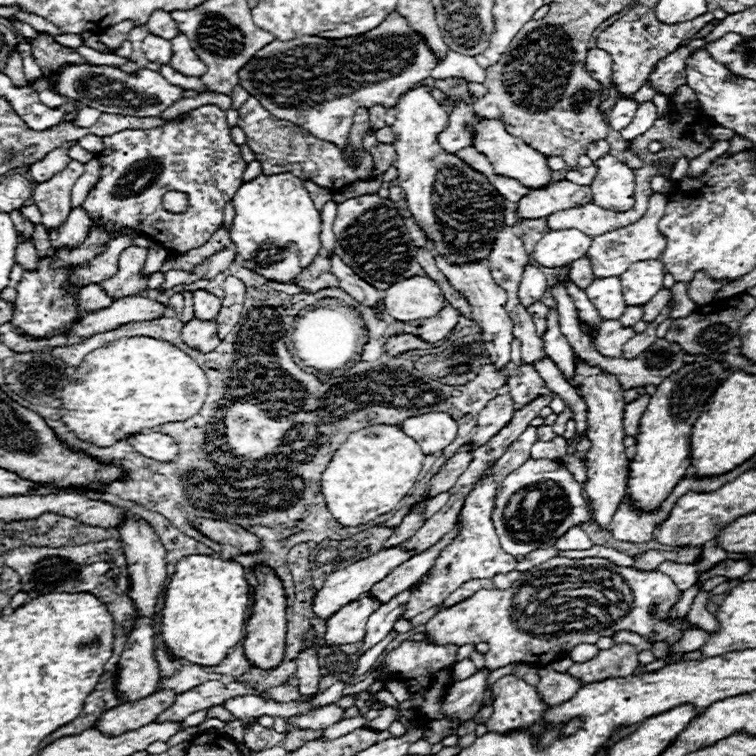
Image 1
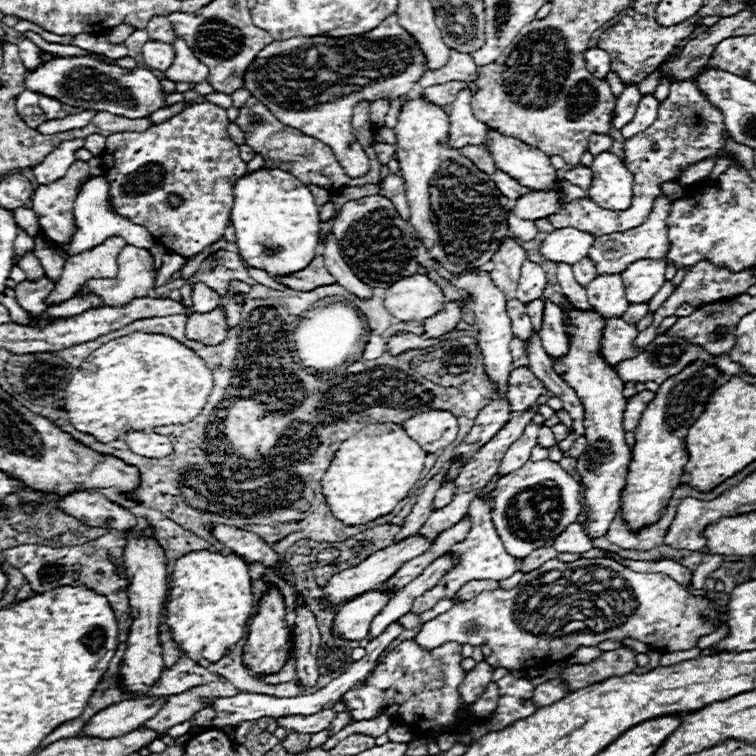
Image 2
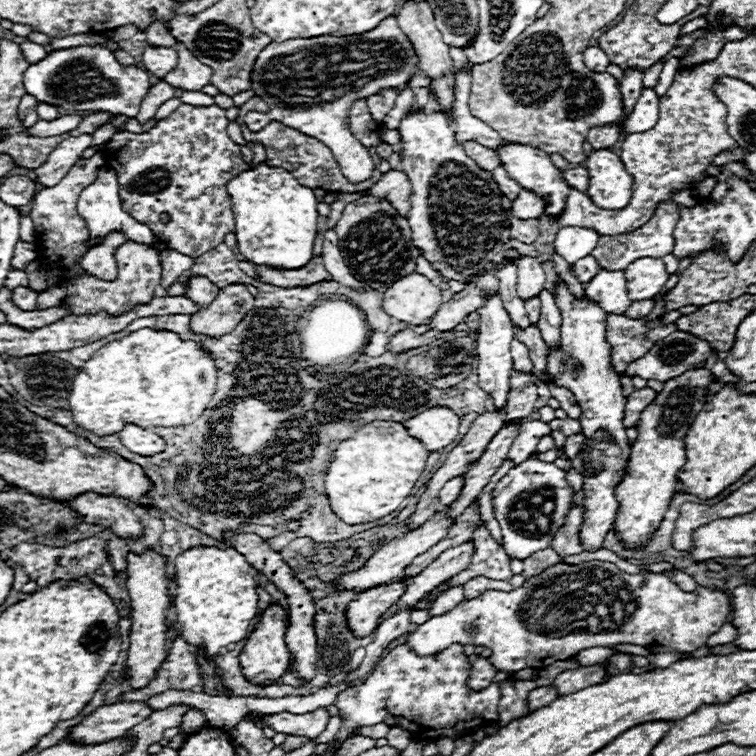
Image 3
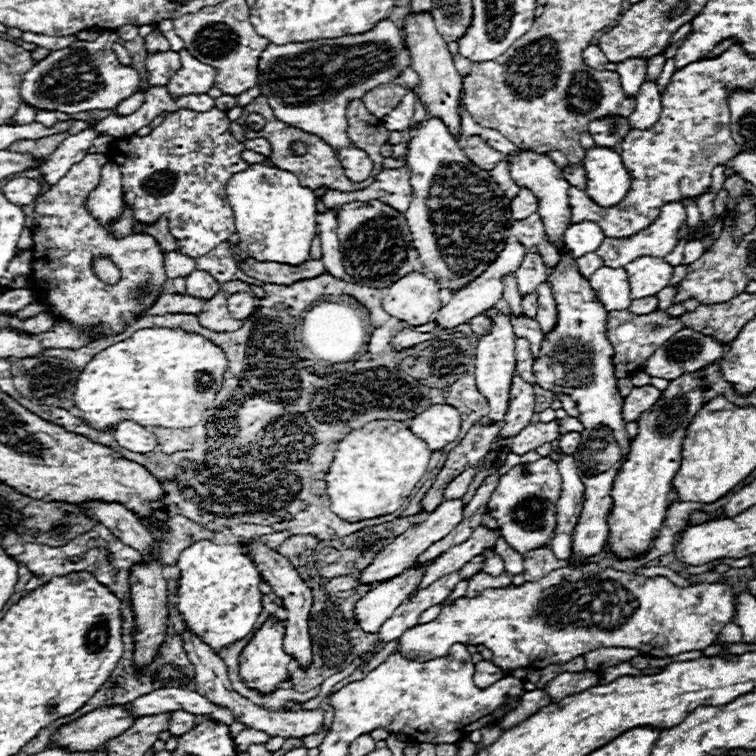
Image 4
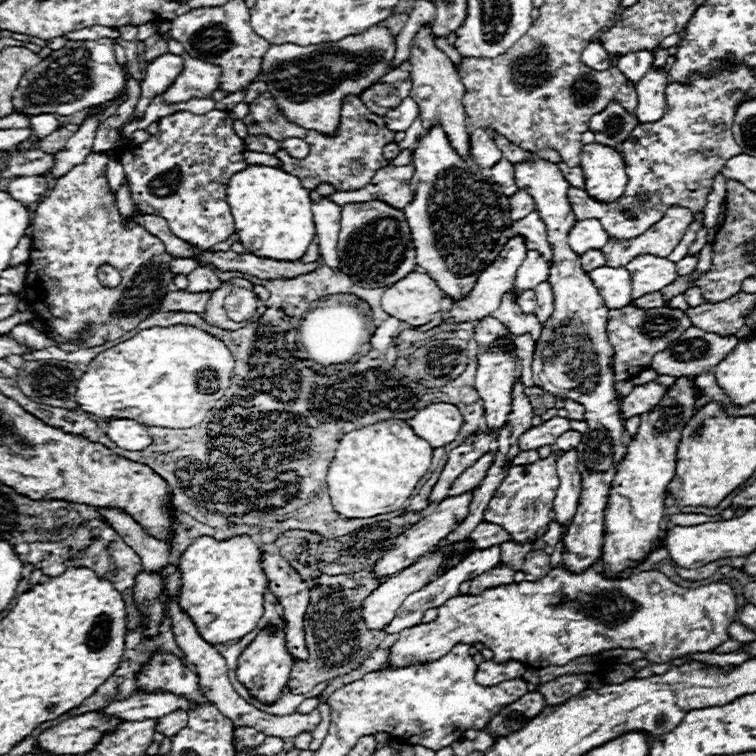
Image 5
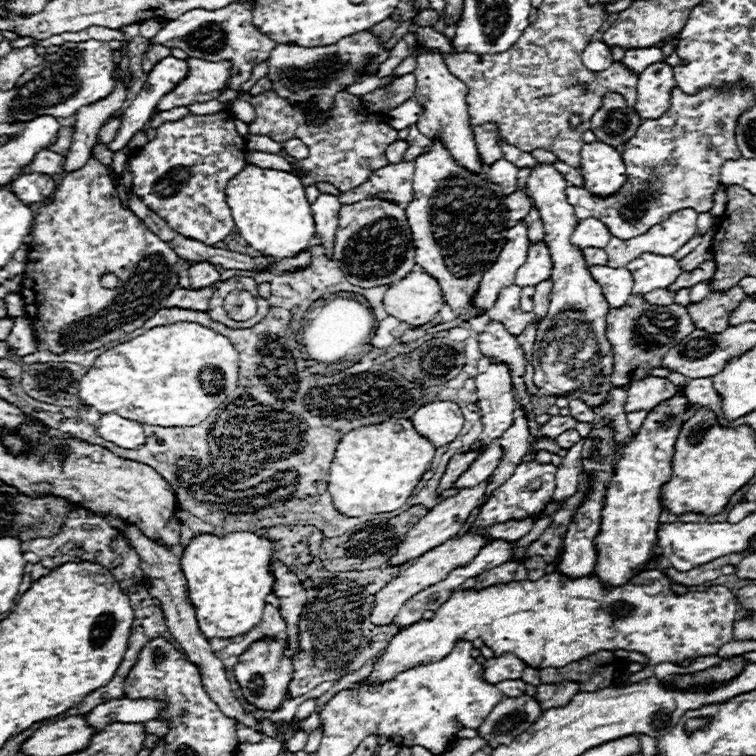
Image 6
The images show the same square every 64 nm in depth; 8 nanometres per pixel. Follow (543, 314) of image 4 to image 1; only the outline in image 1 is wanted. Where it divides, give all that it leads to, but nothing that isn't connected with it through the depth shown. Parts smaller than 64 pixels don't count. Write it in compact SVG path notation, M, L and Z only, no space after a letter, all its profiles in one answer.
M550 310L550 314L548 314L548 330L542 336L542 340L544 340L544 350L546 350L548 358L562 370L564 378L570 382L576 372L576 362L574 362L574 352L572 352L568 340L560 332L556 310Z

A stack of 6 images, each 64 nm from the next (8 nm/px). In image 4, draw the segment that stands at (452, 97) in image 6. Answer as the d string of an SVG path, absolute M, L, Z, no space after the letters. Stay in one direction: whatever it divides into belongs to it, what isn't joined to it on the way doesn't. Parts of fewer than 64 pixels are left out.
M428 12L408 14L404 20L404 34L406 34L406 44L408 44L410 56L412 56L412 68L420 76L420 86L416 86L414 92L418 94L418 98L422 102L426 102L428 114L442 118L442 122L446 122L446 126L450 126L450 132L456 134L456 138L460 140L460 134L458 134L458 126L460 126L458 100L460 100L462 84L460 84L460 76L454 68L454 60L452 60L452 54L448 50L448 44L436 32L432 14L428 14Z

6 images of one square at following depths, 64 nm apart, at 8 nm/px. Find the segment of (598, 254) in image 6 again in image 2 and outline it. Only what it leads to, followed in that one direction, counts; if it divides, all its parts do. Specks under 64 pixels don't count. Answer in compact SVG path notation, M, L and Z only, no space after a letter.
M584 258L584 260L576 262L572 268L574 268L576 280L578 280L582 286L590 284L590 282L594 280L594 276L596 276L596 270L594 270L594 264L592 264L590 258Z

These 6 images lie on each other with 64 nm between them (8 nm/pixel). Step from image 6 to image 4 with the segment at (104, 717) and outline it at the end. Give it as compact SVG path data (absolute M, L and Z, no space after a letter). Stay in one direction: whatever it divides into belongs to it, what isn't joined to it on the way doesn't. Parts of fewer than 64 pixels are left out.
M168 686L154 690L152 694L140 696L138 700L124 704L134 716L150 716L150 714L162 714L162 712L174 712L174 710L186 710L192 714L204 714L212 718L214 722L220 724L234 724L234 714L232 710L218 706L210 702L208 698L200 696L198 692L190 688L178 688L178 686Z

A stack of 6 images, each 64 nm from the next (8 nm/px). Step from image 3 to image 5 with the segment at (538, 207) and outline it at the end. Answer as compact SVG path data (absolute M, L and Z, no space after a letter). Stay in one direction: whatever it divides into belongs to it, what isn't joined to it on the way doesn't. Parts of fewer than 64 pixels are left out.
M518 190L514 196L510 196L510 214L512 220L522 220L530 212L534 212L534 200L526 190Z

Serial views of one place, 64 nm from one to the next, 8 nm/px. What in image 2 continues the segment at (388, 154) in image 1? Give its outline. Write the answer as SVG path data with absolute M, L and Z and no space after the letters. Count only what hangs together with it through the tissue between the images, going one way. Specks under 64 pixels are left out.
M372 142L374 144L374 152L380 160L382 166L386 166L390 162L390 158L394 158L394 152L396 152L396 146L392 144L382 144L382 142Z

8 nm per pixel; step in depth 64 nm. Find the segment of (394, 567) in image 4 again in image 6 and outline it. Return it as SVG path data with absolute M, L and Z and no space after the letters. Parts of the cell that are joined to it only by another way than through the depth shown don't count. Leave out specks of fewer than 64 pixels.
M486 482L470 488L470 490L460 490L456 496L450 496L442 502L438 502L418 524L414 524L408 534L402 538L402 542L398 544L398 550L396 554L390 558L390 566L402 566L402 564L408 564L412 562L414 558L422 556L424 552L432 550L434 546L440 546L444 544L446 540L454 538L458 534L458 530L462 528L462 524L466 522L466 518L470 516L470 512L482 504L482 498L484 498L484 488L486 488Z

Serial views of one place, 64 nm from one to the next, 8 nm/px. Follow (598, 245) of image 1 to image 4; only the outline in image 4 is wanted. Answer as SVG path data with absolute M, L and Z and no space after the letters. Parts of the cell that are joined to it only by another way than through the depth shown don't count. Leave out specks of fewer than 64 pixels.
M668 202L666 206L662 206L660 216L648 228L644 228L642 232L628 236L628 238L604 238L602 244L598 246L596 254L602 258L604 266L616 266L616 268L624 268L628 262L632 262L634 258L640 258L640 256L664 258L666 254L670 254L676 248L676 244L678 244L676 234L678 234L678 228L682 222L686 222L686 210L682 208L682 204Z

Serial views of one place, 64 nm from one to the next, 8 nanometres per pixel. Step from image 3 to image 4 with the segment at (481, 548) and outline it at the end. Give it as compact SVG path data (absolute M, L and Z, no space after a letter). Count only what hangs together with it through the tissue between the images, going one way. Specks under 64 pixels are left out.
M486 548L486 550L482 552L482 556L484 556L484 566L480 568L480 572L490 574L490 576L500 576L500 574L506 572L504 560L502 560L500 554L496 554L494 548Z

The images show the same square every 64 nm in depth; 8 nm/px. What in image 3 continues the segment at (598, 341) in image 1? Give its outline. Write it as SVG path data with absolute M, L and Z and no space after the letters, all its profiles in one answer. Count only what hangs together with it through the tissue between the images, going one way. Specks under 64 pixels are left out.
M610 314L606 324L606 342L610 344L610 360L618 374L626 370L632 360L642 358L656 340L676 332L674 324L662 324L660 320L644 324L644 320L632 320L624 314Z

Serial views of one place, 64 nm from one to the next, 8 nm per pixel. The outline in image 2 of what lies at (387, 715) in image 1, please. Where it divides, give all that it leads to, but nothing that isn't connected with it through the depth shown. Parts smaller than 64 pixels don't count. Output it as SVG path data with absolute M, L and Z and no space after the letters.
M382 714L382 716L378 716L378 718L374 718L374 720L360 720L360 722L354 722L352 726L346 726L344 730L340 730L334 738L330 738L322 748L334 748L334 744L340 740L340 738L346 738L346 736L350 736L350 734L356 734L356 732L362 732L362 734L370 734L370 736L380 736L380 734L384 734L388 728L390 728L390 724L392 724L392 718L390 716L386 716L386 714Z

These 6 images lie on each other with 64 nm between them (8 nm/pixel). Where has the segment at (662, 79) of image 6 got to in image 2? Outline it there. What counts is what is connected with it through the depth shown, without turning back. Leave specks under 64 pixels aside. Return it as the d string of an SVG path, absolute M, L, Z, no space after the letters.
M644 96L636 108L636 116L632 118L632 122L628 122L620 132L624 138L632 138L636 136L638 132L644 132L654 120L656 120L656 114L658 114L658 100L654 96Z

